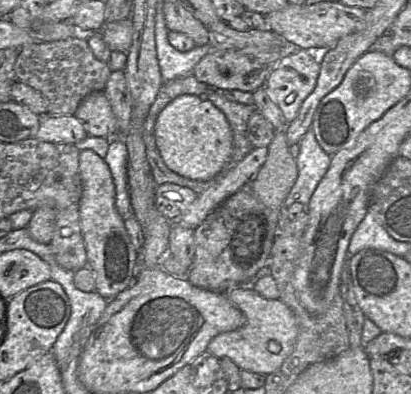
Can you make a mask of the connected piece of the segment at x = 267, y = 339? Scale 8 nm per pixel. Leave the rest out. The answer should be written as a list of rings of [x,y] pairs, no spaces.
[[[250,285],[235,287],[227,296],[245,316],[245,323],[234,331],[215,336],[209,342],[207,351],[218,359],[230,358],[241,370],[265,376],[275,372],[294,349],[298,333],[294,313],[280,298],[265,299]]]

